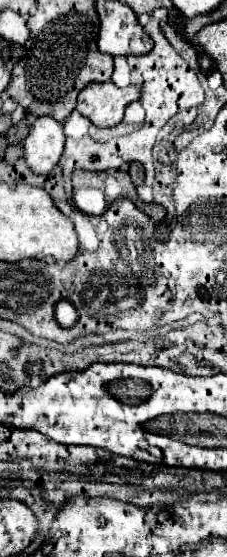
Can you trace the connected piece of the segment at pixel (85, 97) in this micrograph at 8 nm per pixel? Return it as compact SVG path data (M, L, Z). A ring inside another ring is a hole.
M92 82L78 94L76 110L98 128L112 128L122 122L126 106L140 94L138 86L118 88L114 82Z

